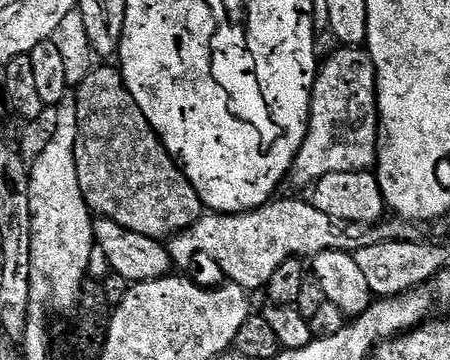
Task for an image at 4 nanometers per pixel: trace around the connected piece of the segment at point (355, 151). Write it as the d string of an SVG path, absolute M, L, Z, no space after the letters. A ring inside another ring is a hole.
M337 48L329 59L320 63L317 79L309 96L315 104L315 130L335 134L335 172L351 170L372 171L377 161L377 70L373 58L365 48Z

